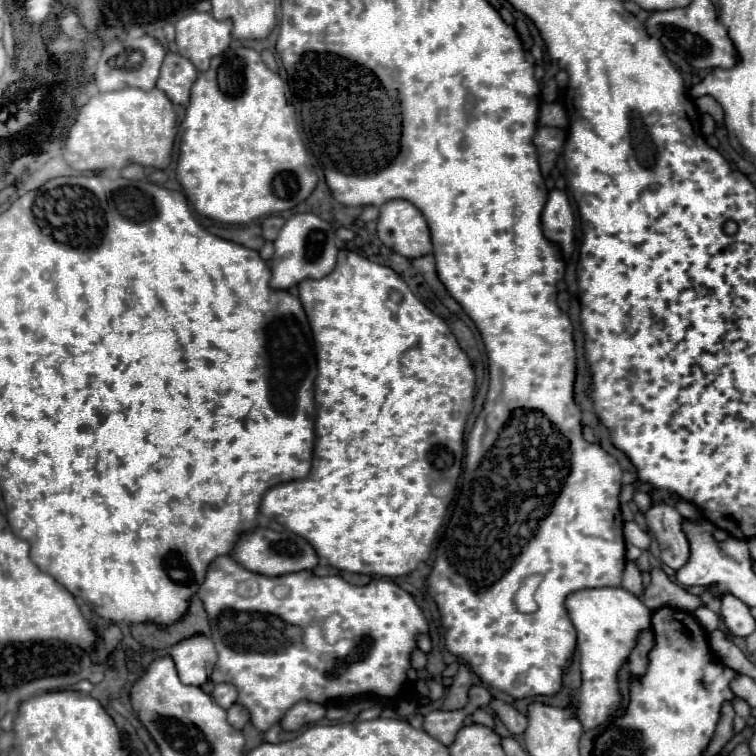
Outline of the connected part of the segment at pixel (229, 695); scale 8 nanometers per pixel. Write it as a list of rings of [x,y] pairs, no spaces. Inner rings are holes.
[[[219,683],[213,689],[213,697],[221,707],[229,709],[237,701],[237,689],[231,683]]]

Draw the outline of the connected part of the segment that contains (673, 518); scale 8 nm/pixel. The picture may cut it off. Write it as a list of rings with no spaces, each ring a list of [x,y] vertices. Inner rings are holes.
[[[653,505],[647,515],[647,531],[657,537],[661,547],[661,561],[679,571],[689,561],[689,541],[683,531],[685,517],[671,505]]]

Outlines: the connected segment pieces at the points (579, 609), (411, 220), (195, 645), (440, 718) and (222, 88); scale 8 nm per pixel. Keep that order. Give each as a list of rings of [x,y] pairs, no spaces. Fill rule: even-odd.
[[[601,587],[601,589],[581,589],[567,597],[565,601],[569,617],[577,629],[577,651],[581,655],[581,697],[577,719],[583,729],[601,729],[609,723],[615,711],[621,707],[619,691],[619,669],[627,663],[629,653],[635,649],[639,633],[651,629],[653,611],[643,605],[639,597],[621,587]]]
[[[391,199],[381,207],[377,235],[383,245],[403,257],[415,259],[431,253],[431,237],[425,217],[405,199]]]
[[[203,633],[187,637],[187,639],[171,645],[169,655],[173,655],[181,681],[193,683],[193,685],[203,685],[209,679],[209,675],[217,663],[215,645],[213,645],[211,637],[207,637]]]
[[[463,709],[461,711],[429,711],[425,715],[423,729],[443,745],[451,745],[455,741],[457,731],[463,725],[465,715],[467,713]]]
[[[231,47],[231,49],[227,49],[221,55],[217,55],[217,57],[211,59],[211,67],[205,73],[201,73],[197,77],[197,81],[193,83],[193,87],[191,87],[189,107],[187,107],[185,119],[179,125],[178,134],[179,157],[176,164],[177,181],[181,185],[184,195],[194,211],[198,215],[207,217],[213,221],[227,223],[227,225],[245,225],[245,223],[251,223],[251,221],[255,221],[259,217],[293,209],[295,205],[299,205],[301,201],[305,201],[313,193],[313,189],[317,185],[317,173],[313,171],[313,167],[309,163],[307,149],[305,149],[305,145],[301,141],[301,135],[297,131],[295,109],[285,99],[283,81],[281,81],[281,77],[275,71],[271,71],[271,69],[265,67],[261,55],[255,49],[251,49],[251,47]]]

